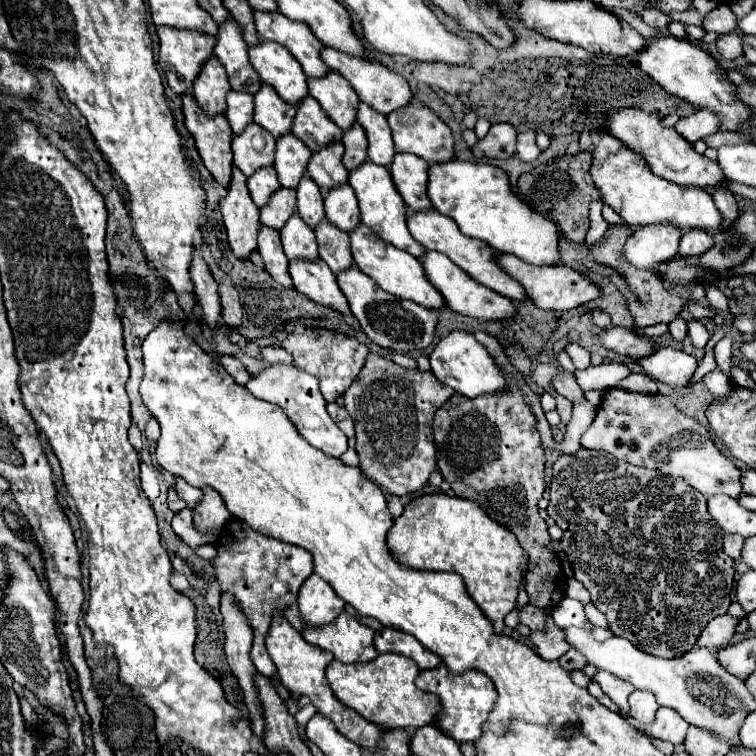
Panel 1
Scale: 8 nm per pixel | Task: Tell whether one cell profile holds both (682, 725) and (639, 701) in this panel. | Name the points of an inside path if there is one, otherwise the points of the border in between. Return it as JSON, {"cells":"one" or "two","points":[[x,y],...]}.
{"cells":"two","points":[[628,717],[632,717],[633,719],[640,721],[641,723],[649,724],[655,720],[656,712],[659,710],[659,707]]}

